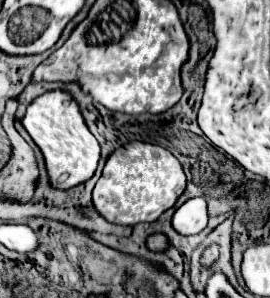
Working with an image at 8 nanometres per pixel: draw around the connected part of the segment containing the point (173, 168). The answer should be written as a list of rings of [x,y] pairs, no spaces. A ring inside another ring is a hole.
[[[132,142],[116,148],[106,160],[104,172],[94,186],[92,198],[94,208],[112,224],[136,226],[140,222],[154,222],[162,212],[172,208],[180,194],[184,192],[186,176],[176,160],[166,148],[146,142]]]

